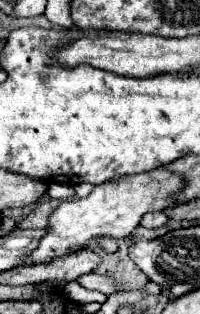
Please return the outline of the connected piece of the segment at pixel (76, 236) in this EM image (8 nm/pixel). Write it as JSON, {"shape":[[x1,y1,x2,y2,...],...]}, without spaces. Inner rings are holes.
{"shape":[[154,169,138,175,122,175,110,181,104,181,92,189,88,197,62,201,50,215,46,235,40,239,40,245,22,259,22,265,50,263,60,257,82,251,90,241,98,237,128,237,138,225,140,219,150,211,164,211,174,205,172,195,178,193,182,179,164,169]]}

